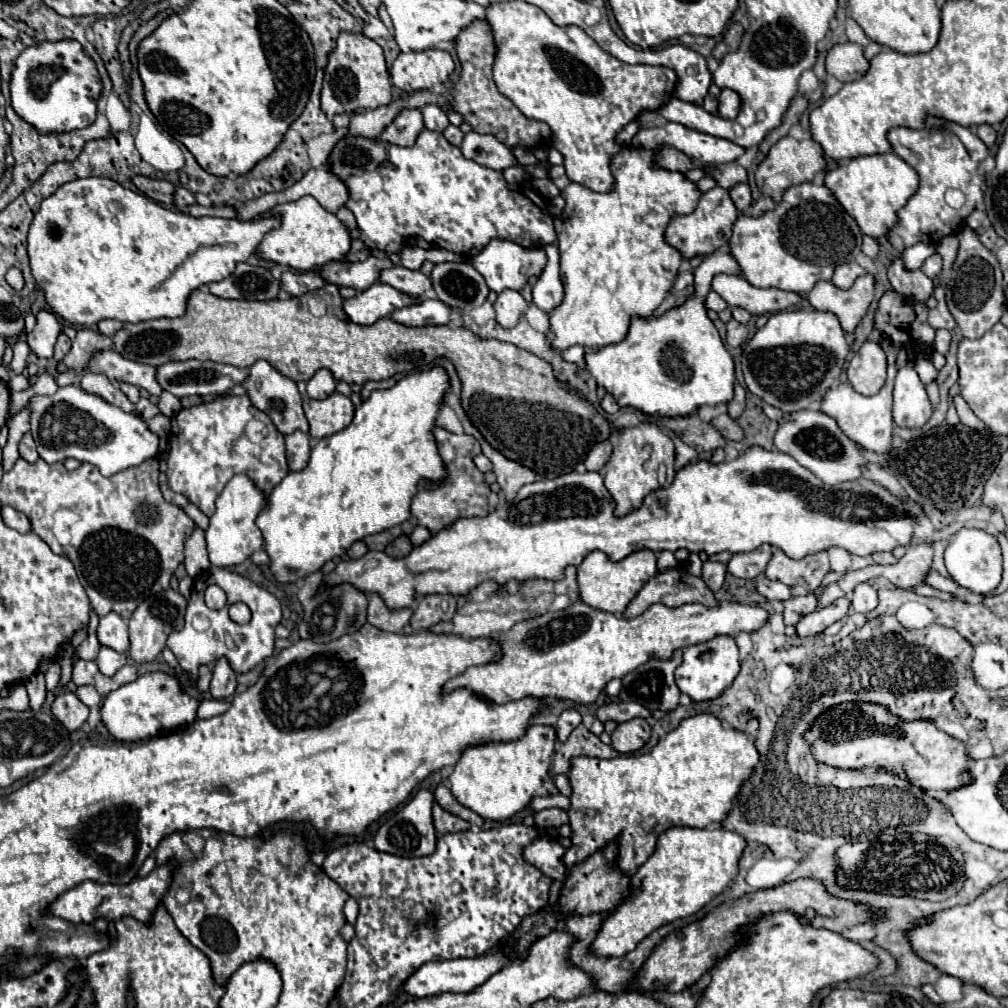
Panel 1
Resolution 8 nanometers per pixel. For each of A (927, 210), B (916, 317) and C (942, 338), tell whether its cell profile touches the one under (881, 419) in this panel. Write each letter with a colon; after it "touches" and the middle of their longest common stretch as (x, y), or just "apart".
A: apart
B: touches (909, 343)
C: apart

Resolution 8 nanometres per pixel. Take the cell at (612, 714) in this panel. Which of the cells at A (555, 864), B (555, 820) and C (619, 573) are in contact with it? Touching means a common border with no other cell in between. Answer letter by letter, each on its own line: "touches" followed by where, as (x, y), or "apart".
A: apart
B: apart
C: apart

